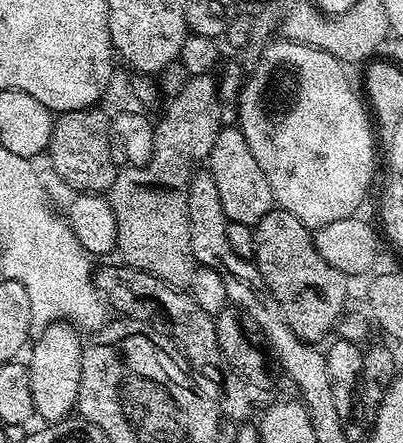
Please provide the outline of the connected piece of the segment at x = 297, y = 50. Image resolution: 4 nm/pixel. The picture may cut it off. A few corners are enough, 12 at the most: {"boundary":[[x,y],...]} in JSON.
{"boundary":[[277,40],[237,124],[277,208],[355,216],[367,106],[331,53]]}

